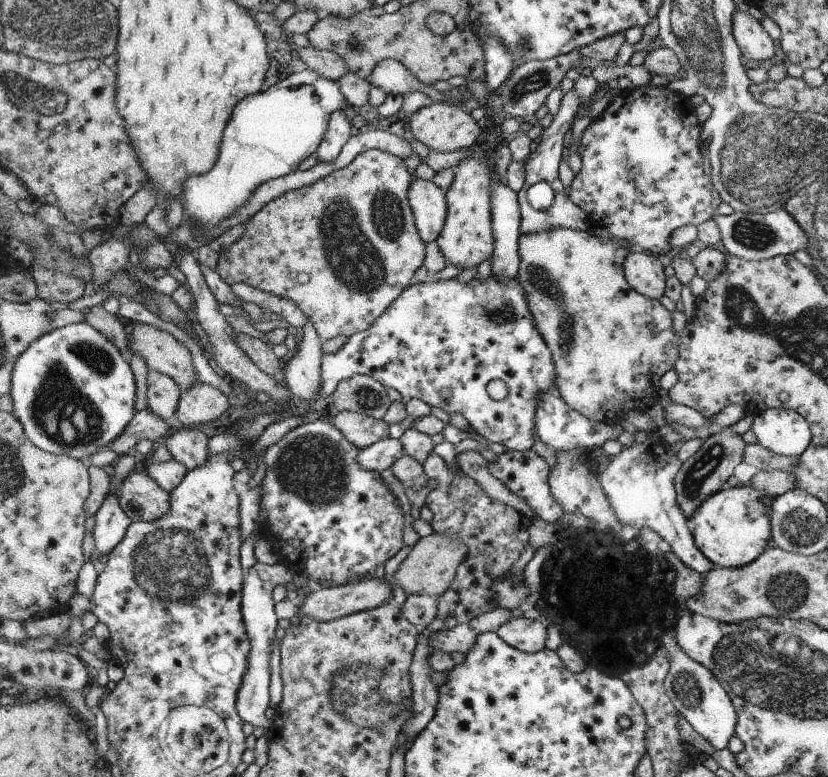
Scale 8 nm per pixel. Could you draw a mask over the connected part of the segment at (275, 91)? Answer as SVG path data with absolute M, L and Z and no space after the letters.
M305 69L302 72L282 74L279 81L268 90L250 95L246 100L238 103L238 112L233 112L225 132L223 133L220 156L213 170L205 175L192 175L183 185L184 202L190 213L188 221L192 221L200 230L200 234L222 219L227 219L234 214L248 199L249 196L260 187L262 183L270 180L272 176L287 175L298 169L298 164L310 155L314 155L325 138L328 130L329 119L334 112L350 111L346 96L342 96L336 82L332 79L320 76L316 71Z

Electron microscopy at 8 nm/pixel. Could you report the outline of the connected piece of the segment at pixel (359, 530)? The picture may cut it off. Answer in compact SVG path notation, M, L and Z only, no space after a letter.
M317 419L313 423L307 422L298 425L285 434L278 442L270 445L264 451L263 462L266 464L266 473L261 483L261 497L259 502L259 514L263 515L261 529L267 541L271 543L271 546L276 554L283 560L288 560L292 563L294 572L305 576L312 576L312 583L320 588L335 587L338 585L345 585L350 583L350 580L354 578L360 578L368 572L372 572L374 568L382 566L386 560L390 560L390 550L392 550L392 556L396 556L404 542L402 542L402 530L404 530L404 510L400 508L396 496L390 492L390 488L382 482L380 474L370 469L365 469L359 463L359 447L354 443L351 443L345 436L345 434L335 425L330 422L325 422Z

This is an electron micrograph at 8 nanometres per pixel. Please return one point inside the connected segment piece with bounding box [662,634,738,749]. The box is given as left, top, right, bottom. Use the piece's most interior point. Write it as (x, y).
(698, 695)

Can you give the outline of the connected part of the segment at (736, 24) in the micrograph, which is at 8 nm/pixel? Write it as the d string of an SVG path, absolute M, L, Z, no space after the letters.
M736 10L733 14L733 35L741 54L752 64L761 64L763 60L774 58L772 38L746 10Z

